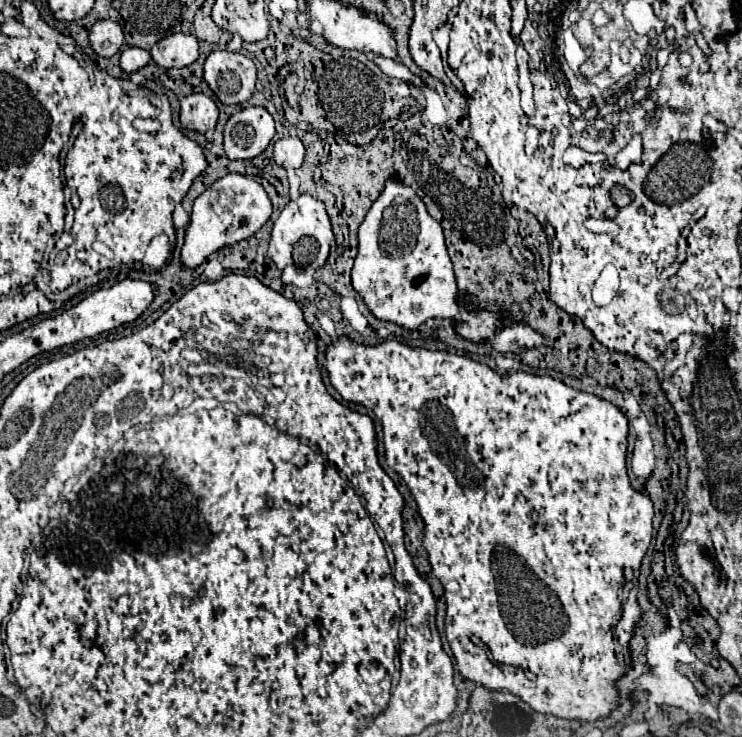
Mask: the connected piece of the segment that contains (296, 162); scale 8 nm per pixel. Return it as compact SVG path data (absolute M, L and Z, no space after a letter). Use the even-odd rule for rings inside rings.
M283 137L273 145L275 153L273 159L277 165L285 167L285 169L297 169L303 163L303 155L305 155L305 147L299 141L299 137Z

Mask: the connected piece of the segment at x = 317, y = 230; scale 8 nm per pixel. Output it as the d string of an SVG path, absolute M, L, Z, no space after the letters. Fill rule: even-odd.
M299 195L295 201L287 203L287 207L273 223L269 257L275 261L277 269L285 269L287 265L295 265L297 269L307 269L307 267L321 269L329 257L331 243L333 243L333 231L325 205L313 199L311 195Z

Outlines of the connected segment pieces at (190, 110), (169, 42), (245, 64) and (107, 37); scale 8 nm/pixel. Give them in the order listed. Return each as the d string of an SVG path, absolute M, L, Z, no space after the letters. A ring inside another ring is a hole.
M203 93L187 95L181 101L181 125L189 131L207 133L209 129L215 129L217 117L219 117L219 109L215 101Z
M173 33L161 39L151 49L151 59L155 65L163 69L171 67L187 67L199 57L199 45L193 35L187 33Z
M211 51L203 65L203 79L225 105L247 101L255 91L255 63L231 51Z
M105 19L105 21L97 21L91 31L89 31L89 41L91 41L91 47L97 55L101 57L111 57L115 55L121 45L123 45L123 31L121 27L111 21L111 19Z

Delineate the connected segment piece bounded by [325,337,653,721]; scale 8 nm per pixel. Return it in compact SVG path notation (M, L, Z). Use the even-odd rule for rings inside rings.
M339 337L337 343L327 347L325 369L331 375L333 387L349 403L359 403L371 409L383 425L385 433L385 461L397 471L407 483L411 495L419 505L419 513L427 525L425 529L425 549L429 553L429 563L433 575L441 581L447 599L445 629L451 651L457 659L459 673L479 683L491 691L509 691L529 703L535 711L545 715L557 715L563 719L579 721L597 721L609 715L617 707L615 681L627 673L629 665L629 639L633 635L635 623L641 617L637 603L637 587L625 589L625 571L639 573L639 565L651 543L651 519L653 503L643 493L635 491L627 477L625 457L627 457L627 419L625 415L591 393L577 391L563 381L553 377L539 377L529 373L507 373L501 375L487 365L481 365L463 355L451 355L445 351L427 351L413 349L399 341L383 341L373 347L359 345L347 337ZM457 447L463 447L465 459L457 459ZM529 573L535 573L549 591L539 591L537 585L529 593ZM553 593L557 595L563 609L557 609L553 603Z

